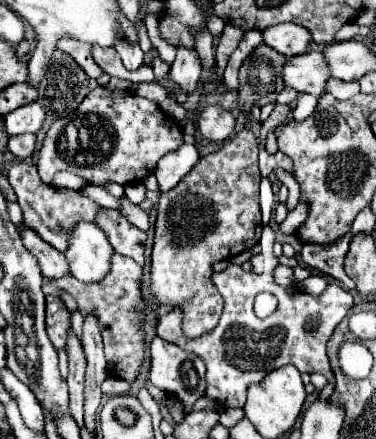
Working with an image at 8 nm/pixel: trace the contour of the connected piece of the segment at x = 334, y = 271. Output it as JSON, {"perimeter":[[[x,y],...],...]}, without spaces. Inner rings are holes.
{"perimeter":[[[347,233],[345,239],[339,239],[339,243],[335,243],[335,247],[303,247],[301,257],[307,265],[341,281],[345,289],[355,289],[353,279],[349,279],[343,269],[345,255],[349,251],[349,241],[351,241],[351,235]]]}

